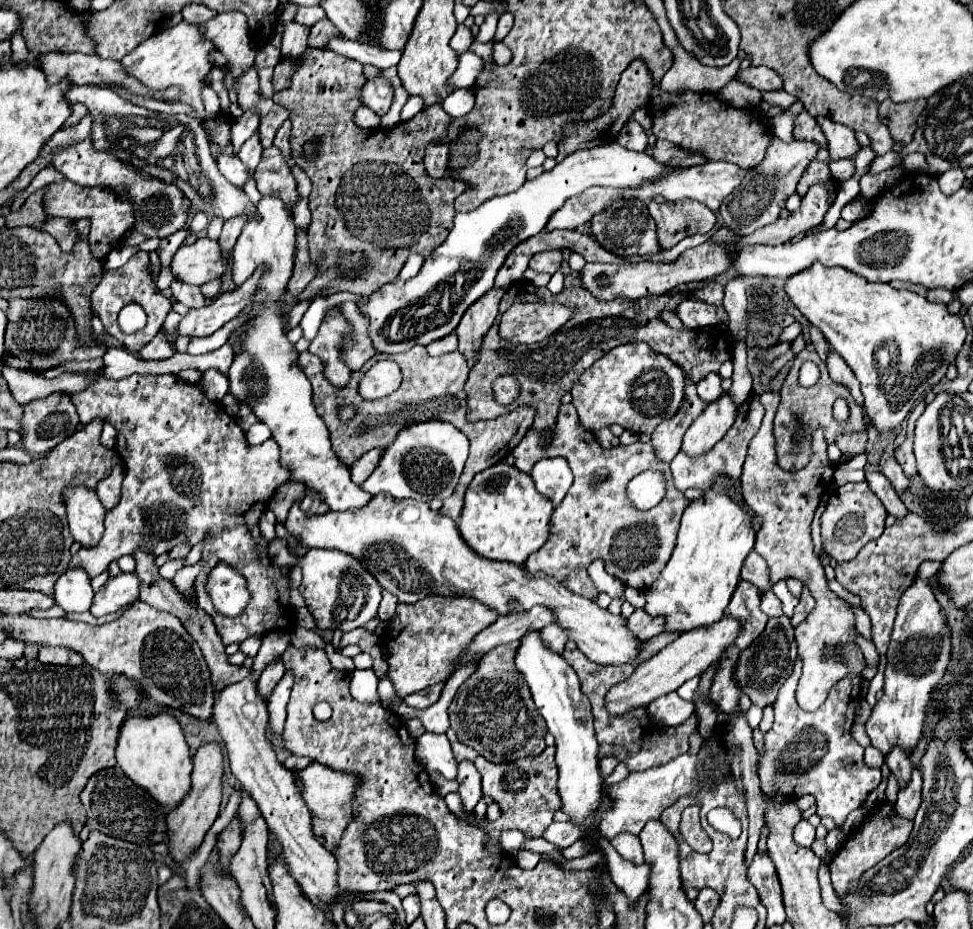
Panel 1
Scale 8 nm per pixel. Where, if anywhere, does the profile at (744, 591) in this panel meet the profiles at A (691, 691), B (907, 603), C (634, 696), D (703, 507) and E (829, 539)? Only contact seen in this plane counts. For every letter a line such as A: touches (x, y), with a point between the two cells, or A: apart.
A: apart
B: apart
C: touches (742, 624)
D: touches (731, 595)
E: apart

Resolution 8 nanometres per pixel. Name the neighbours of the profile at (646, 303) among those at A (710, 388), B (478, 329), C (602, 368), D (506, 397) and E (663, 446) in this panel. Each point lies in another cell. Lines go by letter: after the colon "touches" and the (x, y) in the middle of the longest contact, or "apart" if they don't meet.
A: touches (706, 375)
B: touches (479, 347)
C: touches (634, 342)
D: touches (494, 393)
E: touches (691, 380)

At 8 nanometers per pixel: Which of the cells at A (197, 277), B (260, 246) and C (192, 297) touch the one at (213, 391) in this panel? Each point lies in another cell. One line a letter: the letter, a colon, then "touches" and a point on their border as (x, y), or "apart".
A: apart
B: touches (228, 384)
C: apart

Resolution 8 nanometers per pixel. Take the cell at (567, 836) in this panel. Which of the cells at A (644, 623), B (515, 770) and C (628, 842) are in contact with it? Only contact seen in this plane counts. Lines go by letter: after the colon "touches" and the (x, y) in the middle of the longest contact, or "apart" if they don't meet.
A: apart
B: touches (546, 827)
C: apart

